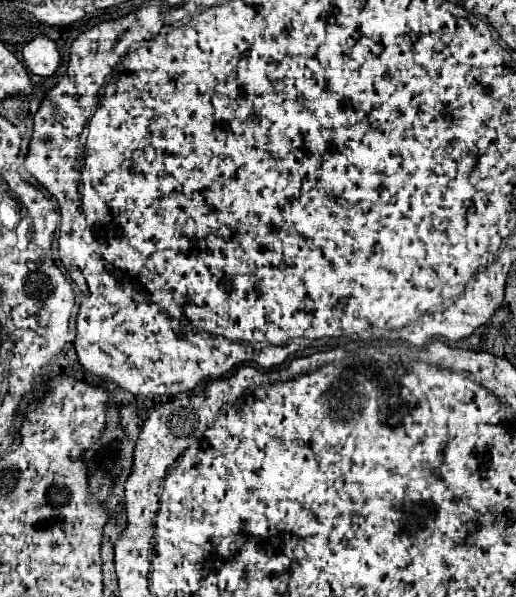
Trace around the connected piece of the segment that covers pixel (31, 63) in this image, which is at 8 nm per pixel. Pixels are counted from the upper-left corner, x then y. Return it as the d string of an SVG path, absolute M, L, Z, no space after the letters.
M36 37L32 39L24 49L24 67L34 73L34 75L42 75L48 77L56 71L58 63L60 63L60 55L58 49L54 45L52 39L48 37Z

